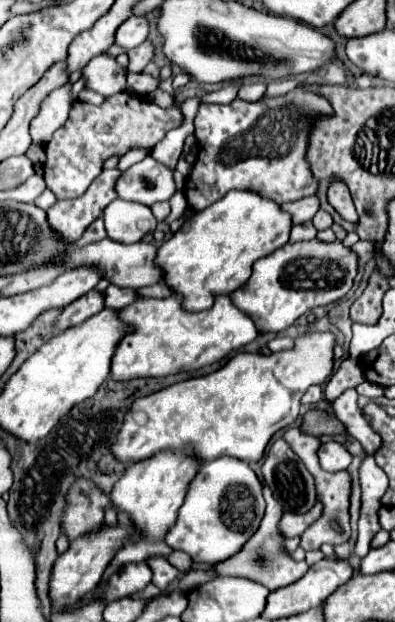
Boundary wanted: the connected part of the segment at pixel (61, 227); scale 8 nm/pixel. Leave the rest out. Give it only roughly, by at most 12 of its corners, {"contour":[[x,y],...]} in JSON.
{"contour":[[104,169],[82,197],[56,201],[48,225],[68,245],[118,199],[118,169]]}

